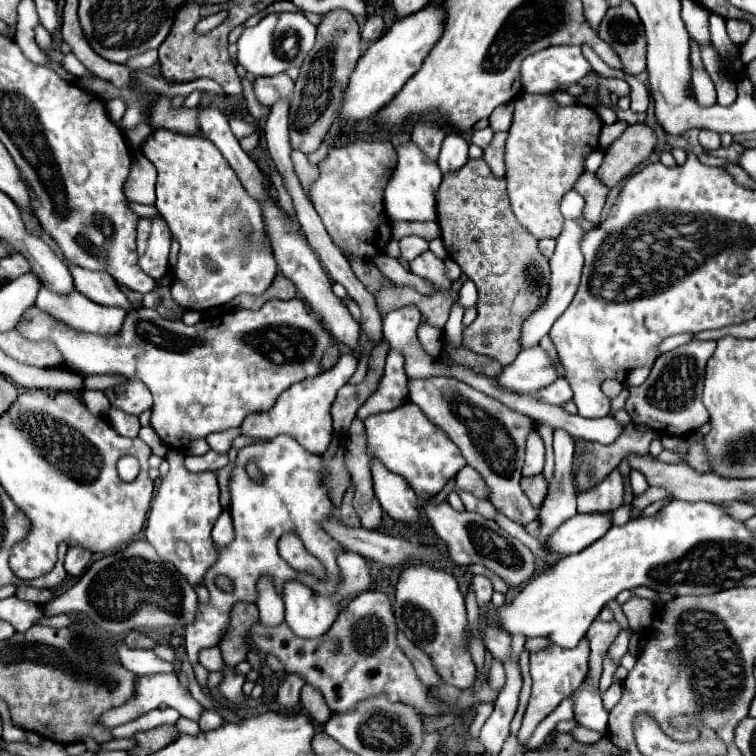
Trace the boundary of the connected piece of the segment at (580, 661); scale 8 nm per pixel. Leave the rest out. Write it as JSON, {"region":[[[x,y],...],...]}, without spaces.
{"region":[[[583,638],[579,642],[579,646],[571,648],[571,650],[565,650],[565,648],[553,644],[547,650],[531,654],[533,692],[531,692],[531,700],[529,700],[529,706],[527,706],[521,730],[517,734],[519,744],[523,744],[533,734],[533,730],[537,728],[537,724],[543,718],[547,718],[547,714],[551,714],[563,698],[569,698],[581,686],[583,678],[587,676],[587,656],[589,656],[589,642],[587,642],[587,638]]]}

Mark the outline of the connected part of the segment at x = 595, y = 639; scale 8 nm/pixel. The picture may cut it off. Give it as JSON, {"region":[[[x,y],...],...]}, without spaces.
{"region":[[[595,620],[587,632],[587,638],[591,642],[591,656],[589,656],[589,682],[599,682],[601,676],[601,662],[605,650],[611,646],[611,642],[621,632],[617,622],[601,622]]]}

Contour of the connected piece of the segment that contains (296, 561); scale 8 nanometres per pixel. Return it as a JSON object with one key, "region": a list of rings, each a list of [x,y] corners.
{"region":[[[285,534],[279,540],[279,554],[297,572],[307,572],[315,578],[325,578],[325,566],[303,548],[301,540],[295,534]]]}

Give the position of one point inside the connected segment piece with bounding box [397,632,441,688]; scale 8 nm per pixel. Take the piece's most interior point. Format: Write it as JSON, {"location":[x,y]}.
{"location":[423,666]}

